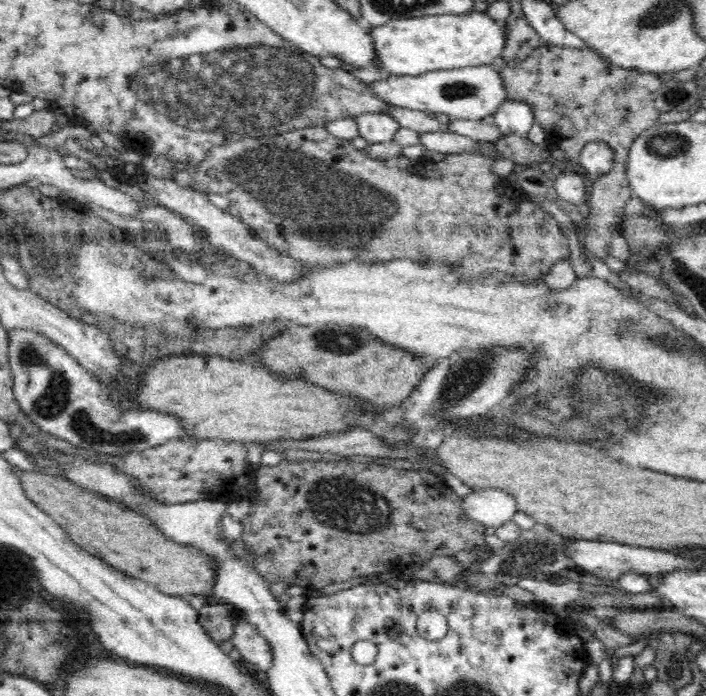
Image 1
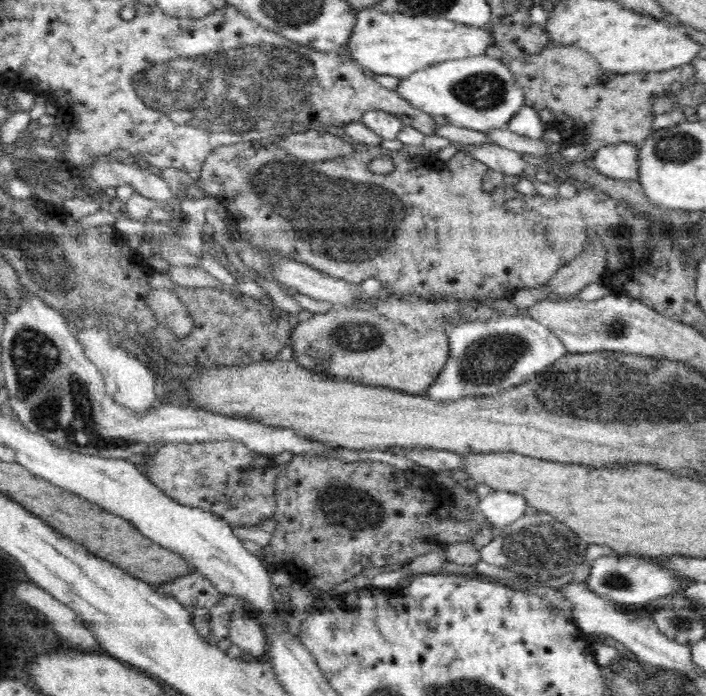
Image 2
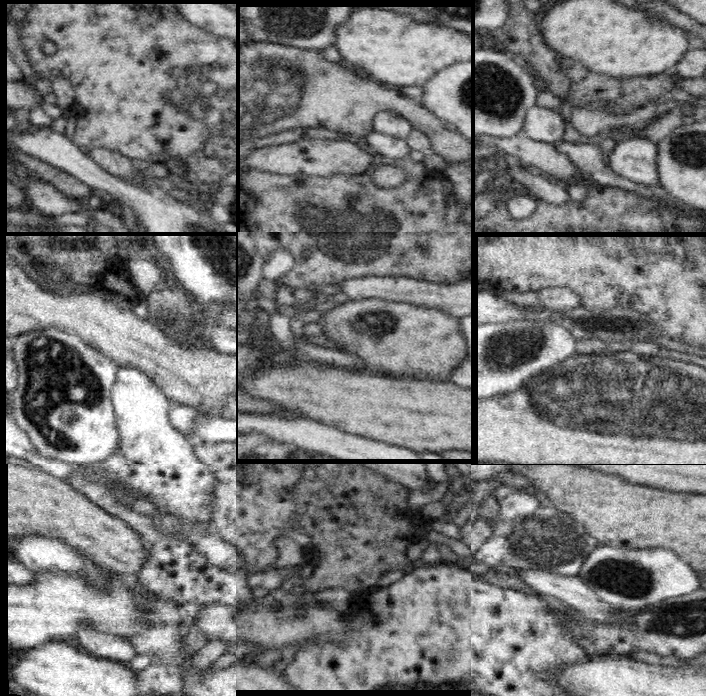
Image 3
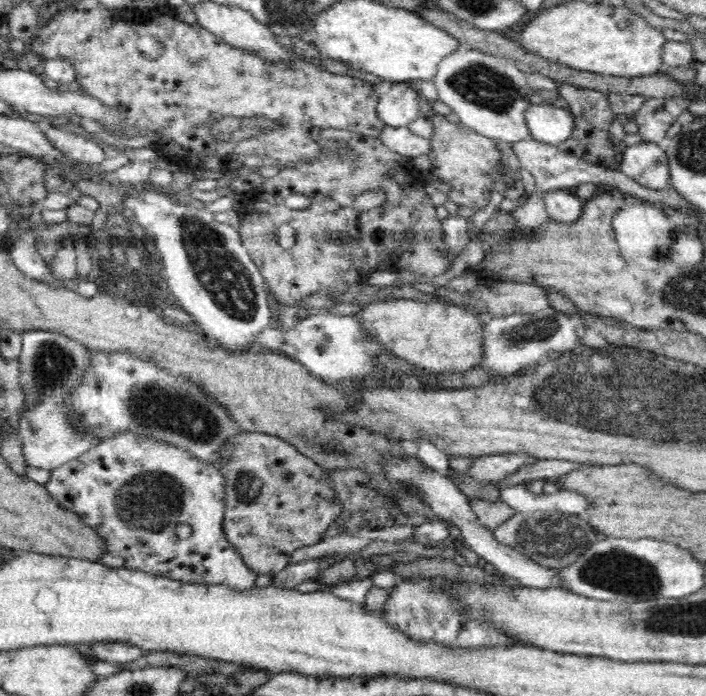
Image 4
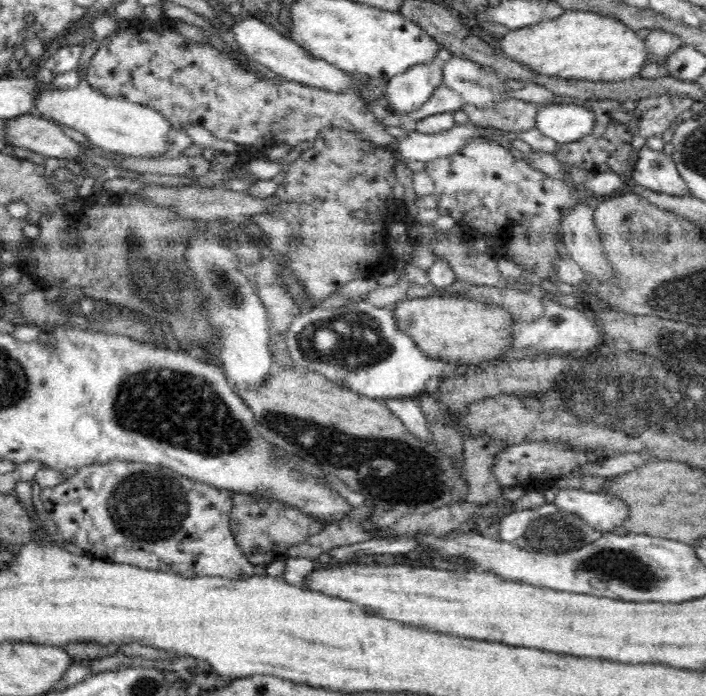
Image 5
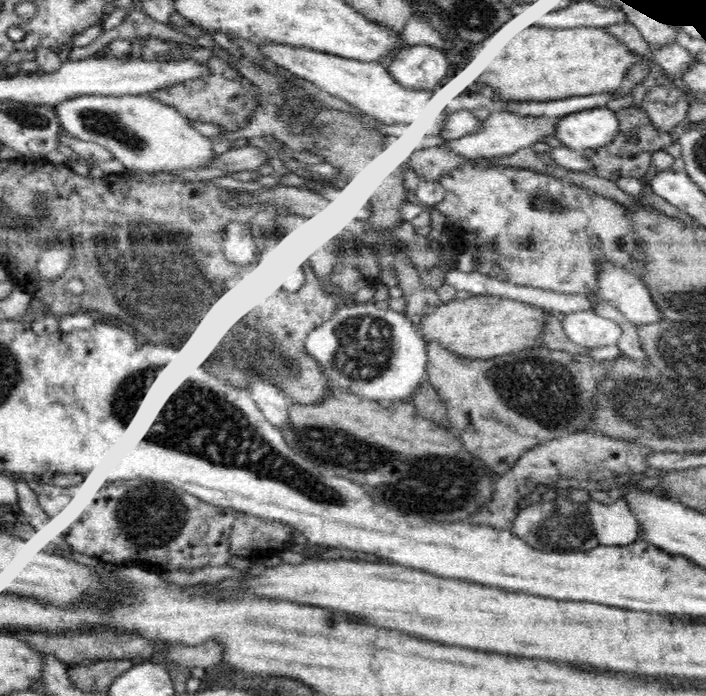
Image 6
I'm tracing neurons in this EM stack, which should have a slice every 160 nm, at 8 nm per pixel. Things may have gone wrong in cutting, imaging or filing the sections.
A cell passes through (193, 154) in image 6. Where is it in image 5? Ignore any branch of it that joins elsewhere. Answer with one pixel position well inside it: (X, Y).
(130, 130)

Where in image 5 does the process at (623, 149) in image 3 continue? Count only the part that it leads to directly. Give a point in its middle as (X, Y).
(655, 170)

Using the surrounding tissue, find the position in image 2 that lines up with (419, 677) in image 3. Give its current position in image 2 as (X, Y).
(419, 684)

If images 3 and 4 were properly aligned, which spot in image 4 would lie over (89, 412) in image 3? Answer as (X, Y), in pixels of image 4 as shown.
(83, 409)

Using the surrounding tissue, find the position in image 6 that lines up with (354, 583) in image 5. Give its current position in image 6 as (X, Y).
(360, 589)

